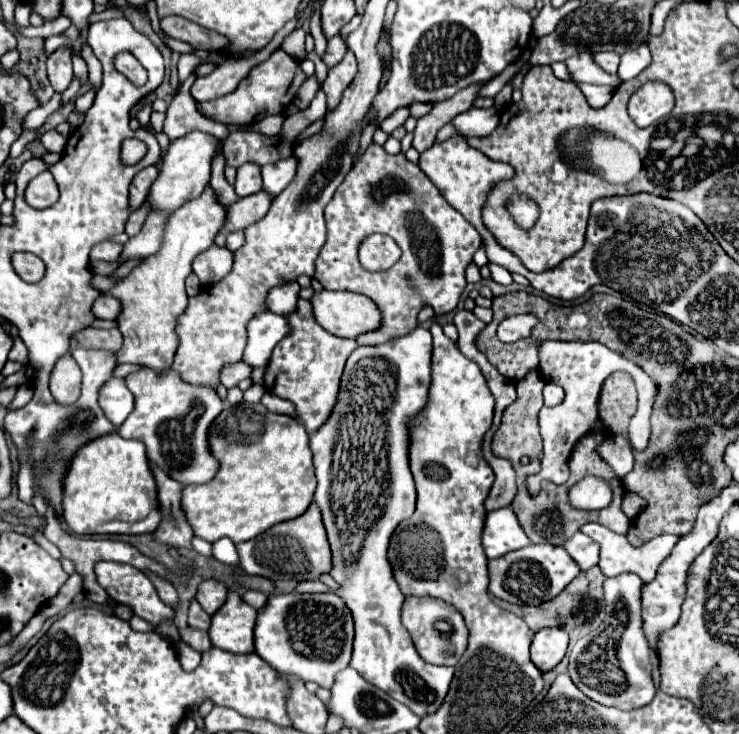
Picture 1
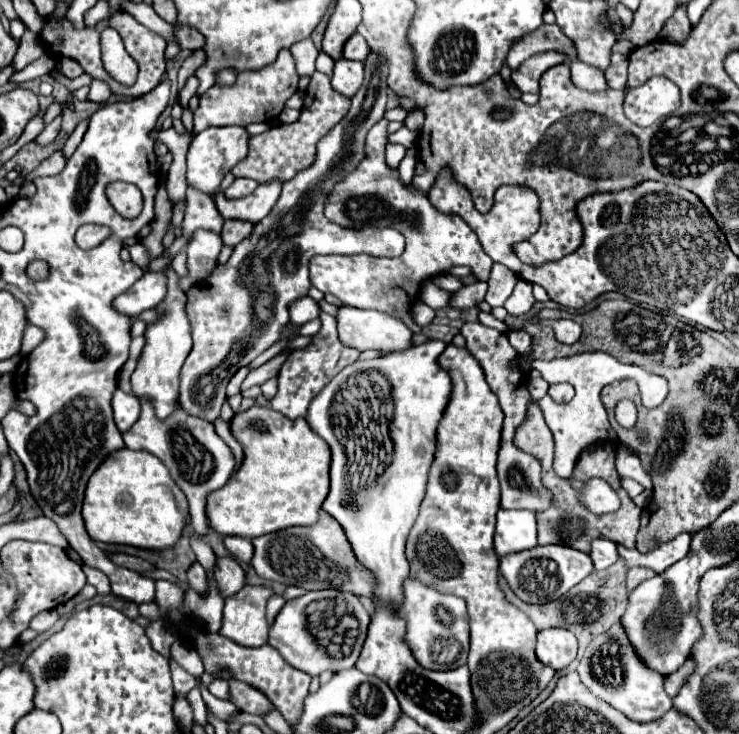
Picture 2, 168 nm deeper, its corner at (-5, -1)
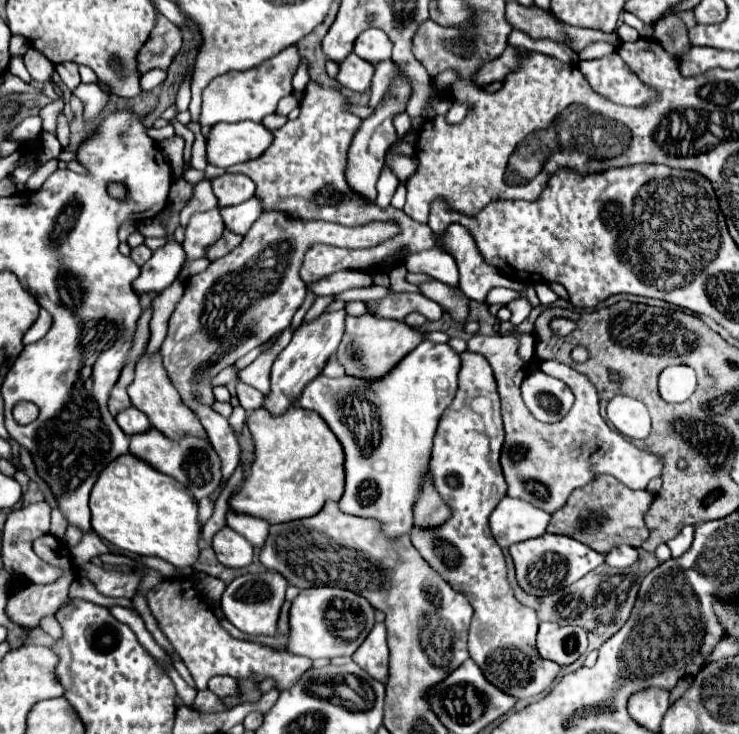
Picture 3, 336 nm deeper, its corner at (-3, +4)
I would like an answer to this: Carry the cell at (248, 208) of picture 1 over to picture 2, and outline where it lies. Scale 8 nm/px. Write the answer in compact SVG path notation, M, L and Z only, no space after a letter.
M224 221L222 227L222 243L228 247L236 247L240 241L244 241L254 225L250 223L242 223L242 221Z

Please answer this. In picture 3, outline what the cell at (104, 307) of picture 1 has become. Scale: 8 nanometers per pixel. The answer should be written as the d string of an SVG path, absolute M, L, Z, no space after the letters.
M170 238L166 246L156 250L152 258L142 266L140 276L134 282L136 294L142 296L146 292L166 290L178 278L182 264L184 264L184 250L174 238Z

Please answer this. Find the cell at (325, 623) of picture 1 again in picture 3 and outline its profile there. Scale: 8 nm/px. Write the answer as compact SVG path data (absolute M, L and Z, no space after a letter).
M308 588L294 598L288 624L288 652L310 660L352 656L374 626L374 610L366 598L350 590Z

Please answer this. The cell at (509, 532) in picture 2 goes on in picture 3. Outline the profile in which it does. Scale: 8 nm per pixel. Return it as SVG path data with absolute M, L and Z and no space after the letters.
M506 496L490 514L492 536L502 550L516 542L542 536L546 532L548 522L550 514L538 510L536 506L524 500L510 496Z

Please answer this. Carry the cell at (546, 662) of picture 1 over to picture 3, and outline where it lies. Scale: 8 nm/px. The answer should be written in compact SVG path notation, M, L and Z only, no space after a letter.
M542 622L536 638L536 646L542 658L552 660L560 666L568 666L584 654L588 640L580 626Z

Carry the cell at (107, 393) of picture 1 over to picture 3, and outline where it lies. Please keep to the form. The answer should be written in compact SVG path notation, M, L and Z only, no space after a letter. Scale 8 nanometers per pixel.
M128 406L116 414L118 426L124 430L124 434L136 434L136 432L146 432L150 428L150 422L144 412L136 410L136 406Z

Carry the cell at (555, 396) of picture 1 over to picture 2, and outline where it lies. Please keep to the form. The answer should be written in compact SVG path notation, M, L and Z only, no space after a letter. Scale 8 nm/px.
M558 383L558 385L550 385L548 387L548 395L556 403L568 403L574 397L574 389L568 383Z

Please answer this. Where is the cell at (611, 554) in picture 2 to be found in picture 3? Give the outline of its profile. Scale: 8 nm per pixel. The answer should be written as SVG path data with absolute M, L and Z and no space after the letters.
M616 546L604 558L606 558L608 566L622 566L624 568L624 566L634 564L638 560L638 554L632 546Z

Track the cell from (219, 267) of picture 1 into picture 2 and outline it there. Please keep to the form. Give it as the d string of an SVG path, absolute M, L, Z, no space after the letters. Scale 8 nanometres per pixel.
M206 229L194 231L186 247L188 275L180 277L178 287L182 291L188 291L194 283L200 283L202 279L206 279L206 275L210 275L210 271L214 271L216 267L220 249L222 249L222 239L218 233L206 231Z

